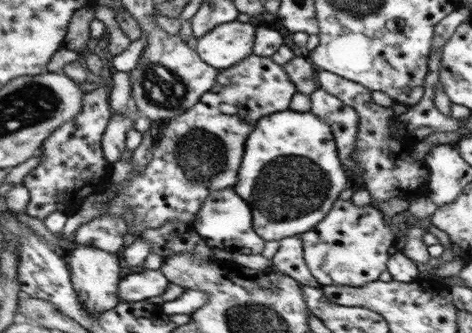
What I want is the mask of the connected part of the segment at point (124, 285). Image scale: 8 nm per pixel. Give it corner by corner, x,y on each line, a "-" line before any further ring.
144,269
140,273
127,271
119,283
120,303
138,303
149,298
164,295
170,282
159,270

